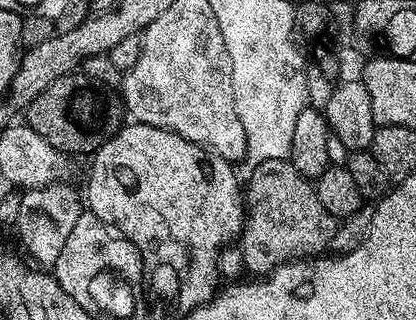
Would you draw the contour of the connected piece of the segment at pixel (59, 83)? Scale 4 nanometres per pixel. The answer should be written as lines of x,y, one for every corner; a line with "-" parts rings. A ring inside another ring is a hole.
65,74
60,76
60,80
52,80
52,84
48,84
48,88
44,88
44,92
40,92
40,96
36,96
36,100
26,107
25,125
40,132
40,136
44,136
44,140
48,140
48,144
52,144
63,155
93,156
124,125
124,103
121,97
114,96
111,102
106,102
105,96
85,77

